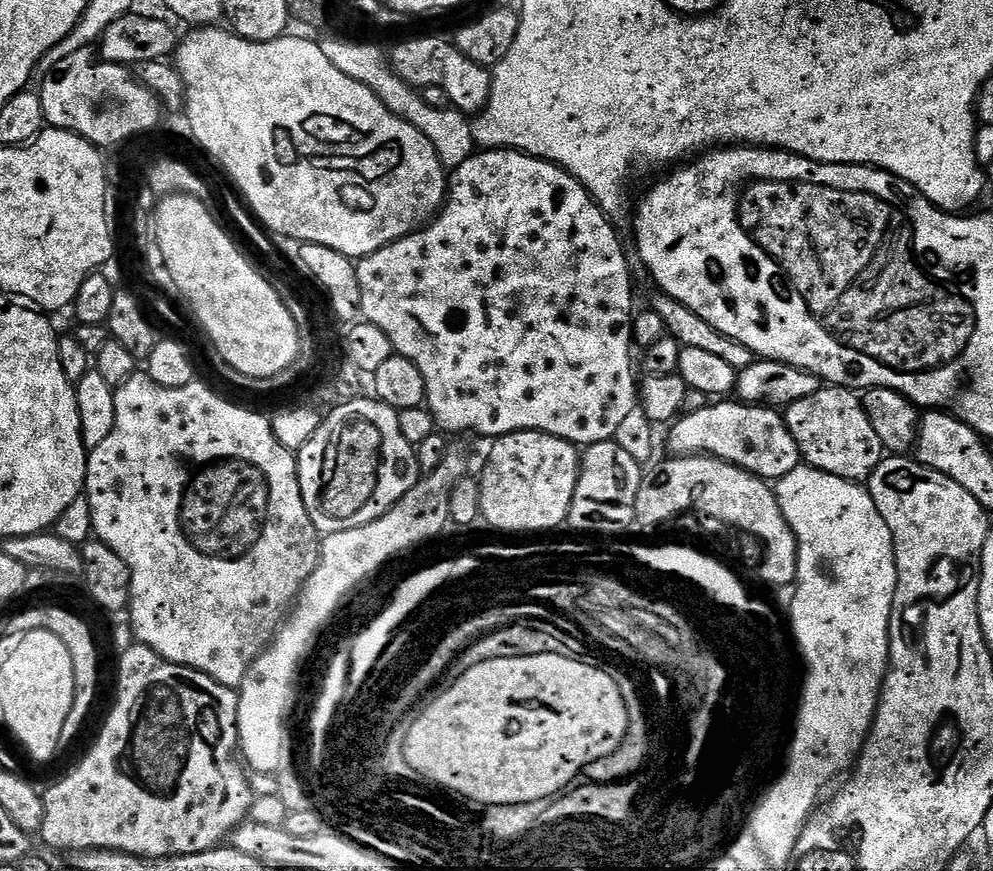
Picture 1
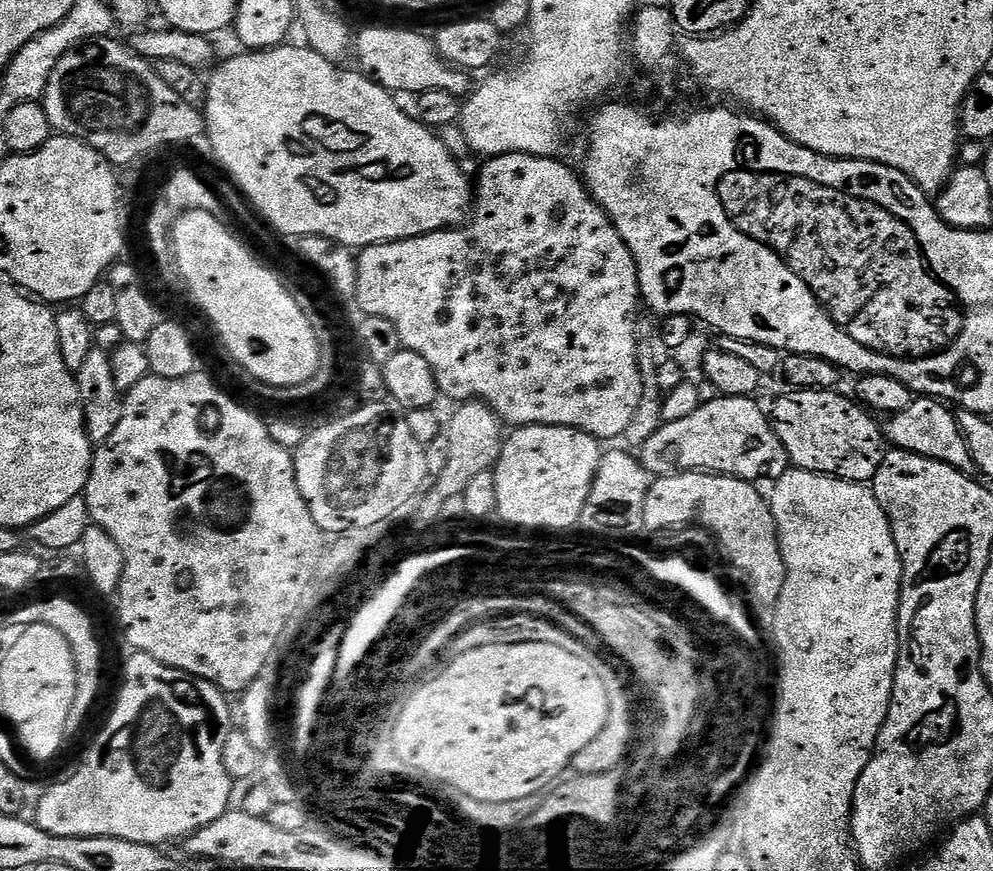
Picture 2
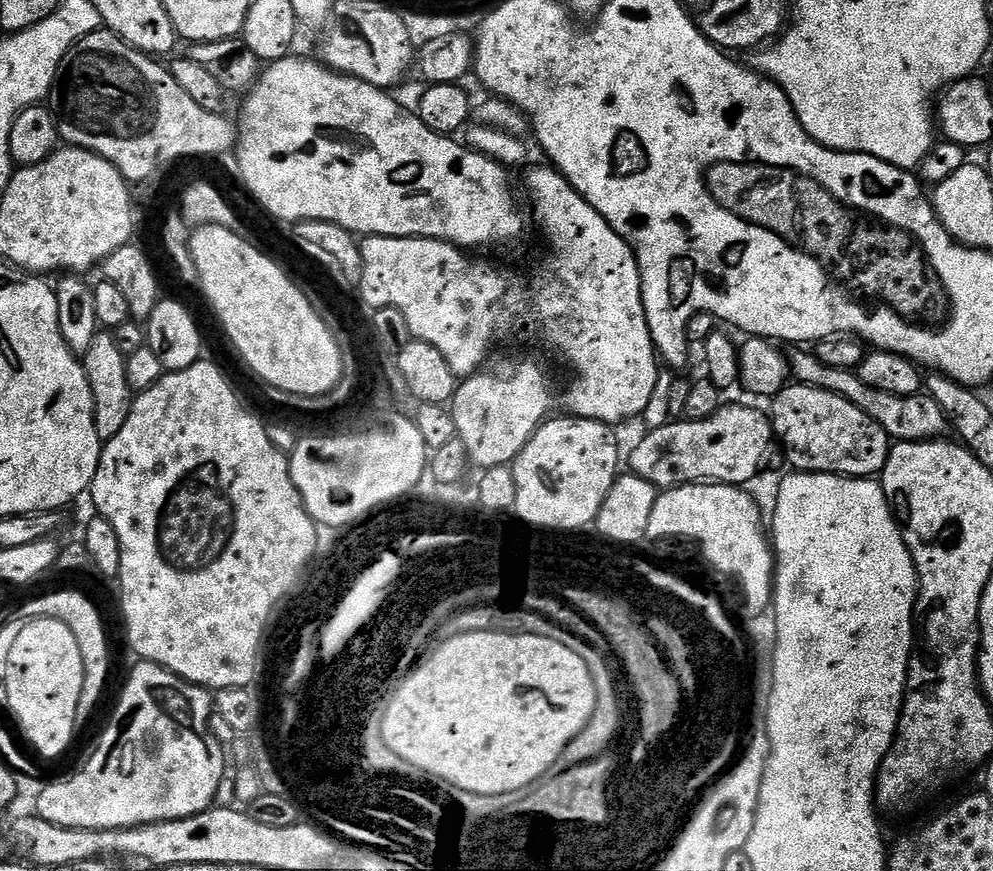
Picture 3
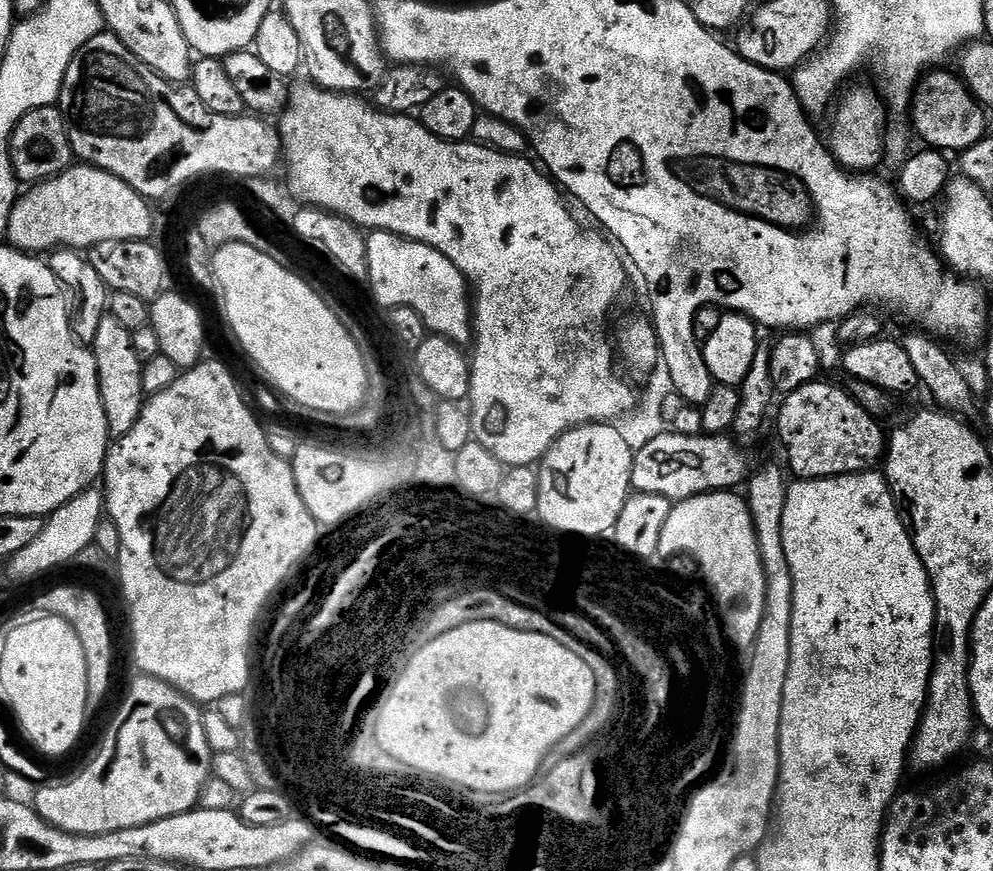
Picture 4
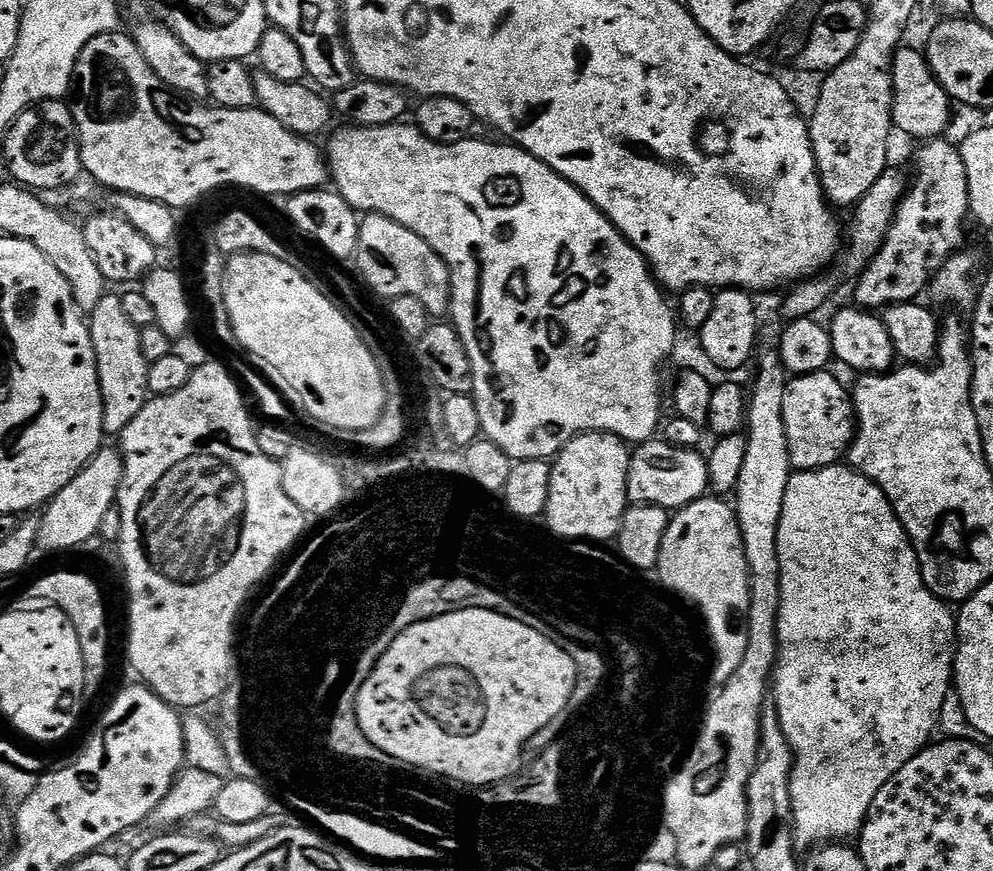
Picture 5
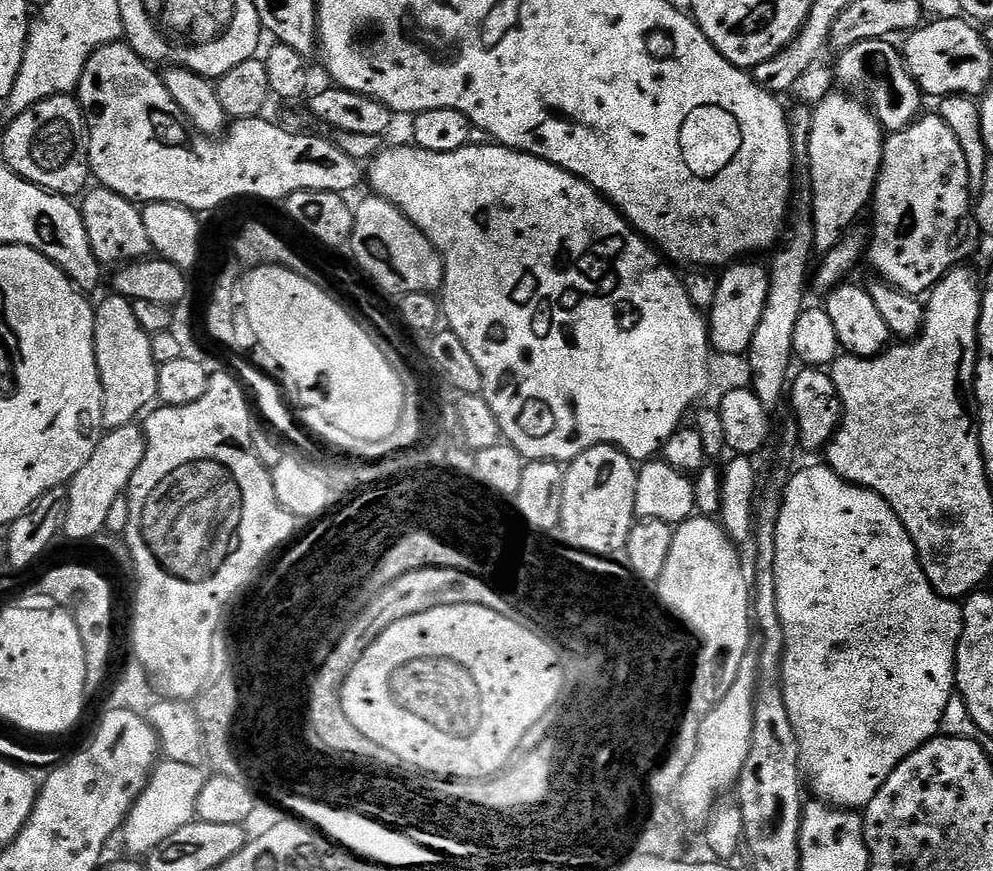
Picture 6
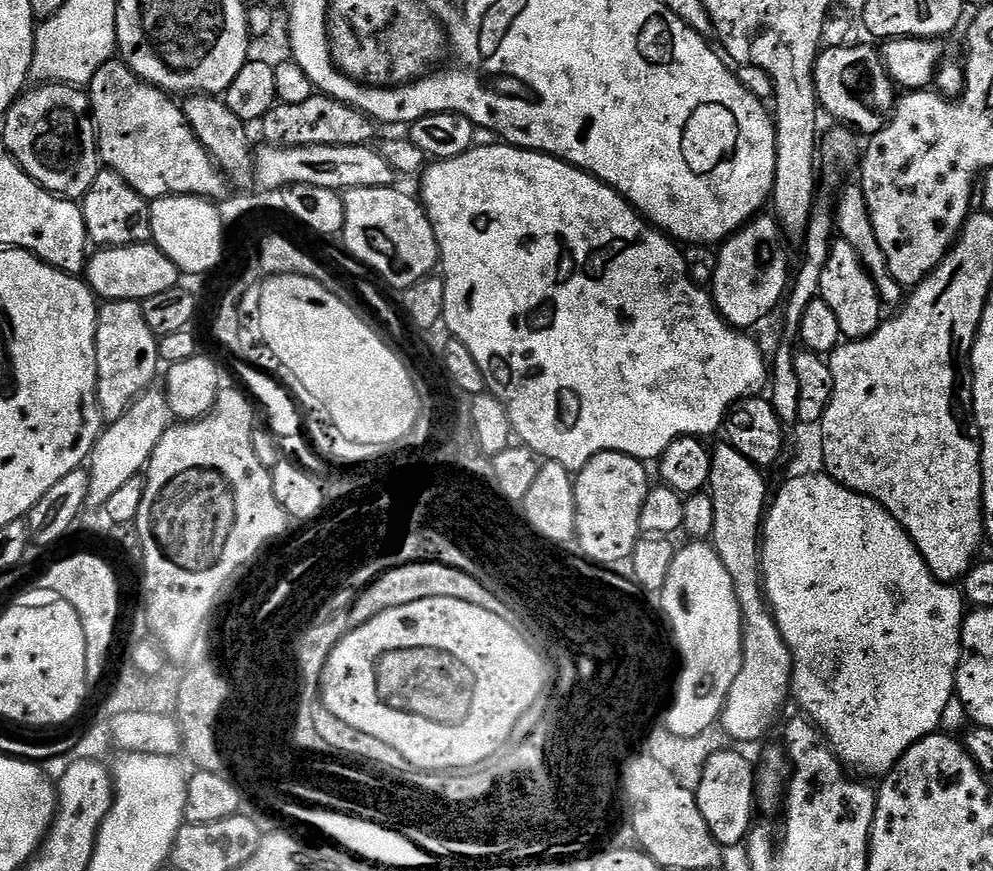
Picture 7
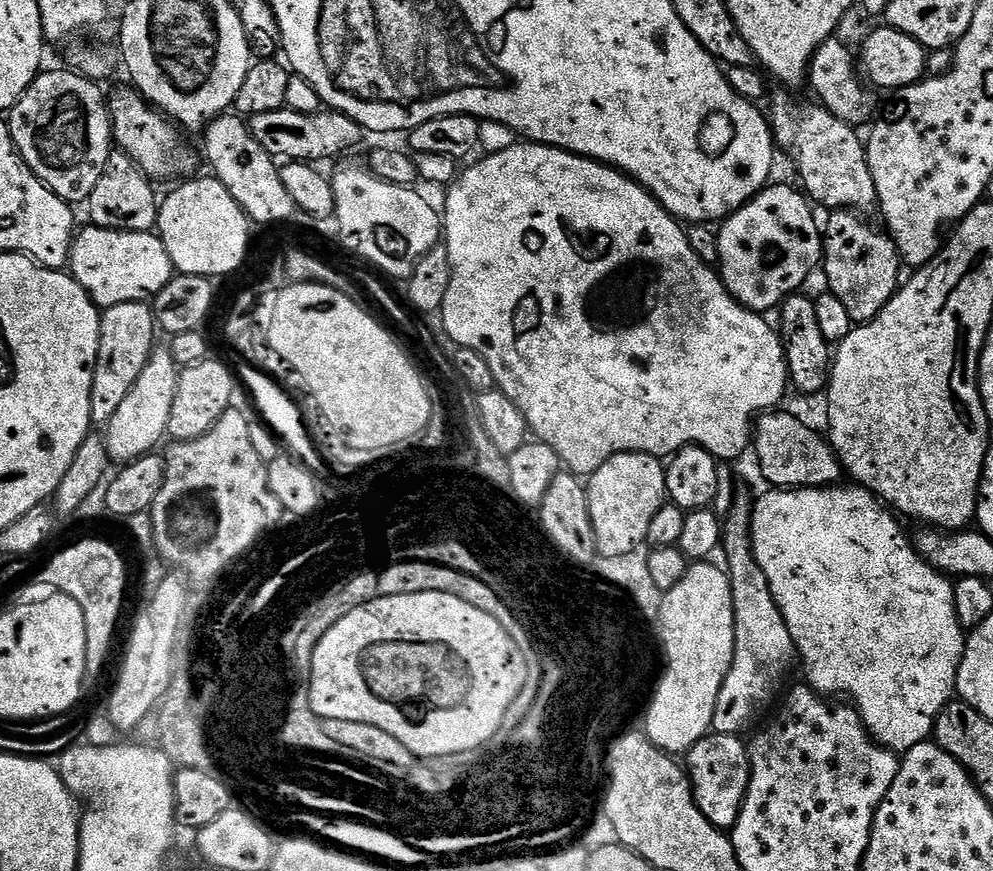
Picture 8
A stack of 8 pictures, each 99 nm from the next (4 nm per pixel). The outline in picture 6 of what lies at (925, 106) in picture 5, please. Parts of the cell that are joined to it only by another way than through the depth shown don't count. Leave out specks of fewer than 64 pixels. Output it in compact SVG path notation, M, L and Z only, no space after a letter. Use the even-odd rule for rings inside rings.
M891 39L867 40L850 46L839 53L835 61L835 79L849 93L863 94L867 103L874 109L875 116L885 133L891 134L909 128L913 120L921 115L920 84L912 77L908 63L904 60L903 51L892 45ZM865 92L865 93L864 93ZM868 95L868 96L867 96Z

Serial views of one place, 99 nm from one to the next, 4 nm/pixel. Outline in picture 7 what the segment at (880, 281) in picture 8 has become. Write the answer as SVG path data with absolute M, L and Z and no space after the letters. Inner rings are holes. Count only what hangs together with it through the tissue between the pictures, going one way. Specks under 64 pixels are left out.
M843 238L837 239L829 251L826 268L822 273L819 299L824 300L830 310L834 310L834 315L838 317L840 335L845 341L865 340L870 334L874 334L874 330L880 328L880 294L854 246Z

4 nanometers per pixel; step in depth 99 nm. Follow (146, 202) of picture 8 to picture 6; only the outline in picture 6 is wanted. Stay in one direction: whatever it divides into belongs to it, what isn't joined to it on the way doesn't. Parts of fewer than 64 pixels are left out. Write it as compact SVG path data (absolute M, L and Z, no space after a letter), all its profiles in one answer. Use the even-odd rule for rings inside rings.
M103 186L94 188L83 193L84 204L79 205L86 234L90 238L90 250L94 250L104 266L123 266L145 259L152 252L152 243L150 234L146 234L143 211L133 201L122 198L122 194L114 194L114 190Z

